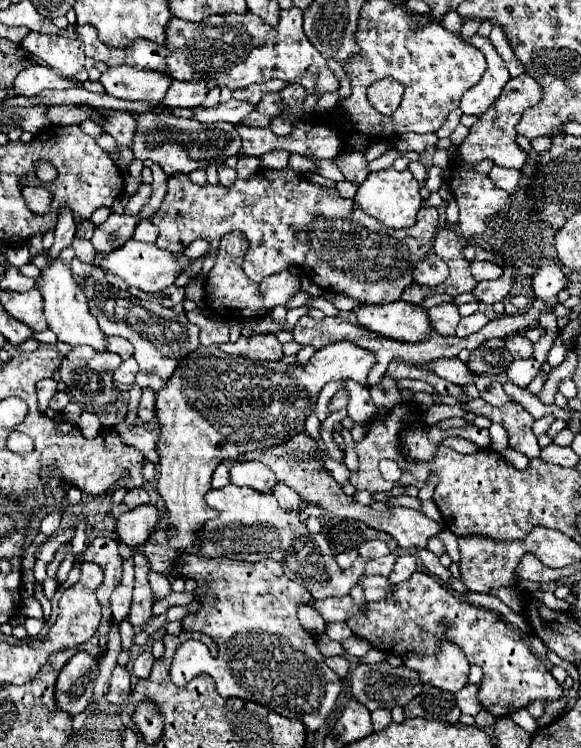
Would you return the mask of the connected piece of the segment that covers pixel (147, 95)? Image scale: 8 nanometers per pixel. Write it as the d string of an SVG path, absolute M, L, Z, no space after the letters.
M120 66L120 68L108 68L102 74L100 84L114 98L158 104L160 96L164 96L164 92L168 90L170 80L172 80L170 76L164 76L160 72Z

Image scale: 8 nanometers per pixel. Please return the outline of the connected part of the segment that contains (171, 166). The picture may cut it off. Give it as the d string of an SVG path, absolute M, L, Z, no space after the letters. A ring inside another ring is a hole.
M156 112L140 114L136 120L136 136L134 136L134 156L140 160L150 158L152 162L160 164L166 174L188 174L198 168L218 166L228 156L236 156L240 152L240 134L234 124L230 122L216 122L216 124L202 124L194 118L176 118Z

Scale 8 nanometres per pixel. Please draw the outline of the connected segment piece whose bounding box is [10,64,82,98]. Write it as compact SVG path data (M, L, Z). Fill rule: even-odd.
M32 64L32 66L26 66L24 72L20 72L20 74L16 76L16 80L12 82L10 88L12 88L18 96L32 98L32 96L40 94L40 92L46 90L46 88L66 90L66 88L72 88L72 86L82 86L82 84L58 76L58 74L56 74L52 68L48 68L48 66Z

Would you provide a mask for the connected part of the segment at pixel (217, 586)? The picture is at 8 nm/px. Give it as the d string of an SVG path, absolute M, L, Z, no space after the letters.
M184 552L176 574L180 578L194 578L198 582L196 598L204 602L198 612L182 618L182 628L208 634L218 642L220 654L218 658L212 658L210 652L208 658L174 658L170 666L172 682L186 686L194 676L206 672L214 678L220 696L254 700L286 718L304 722L308 732L316 732L334 710L342 680L326 666L314 634L296 616L298 608L312 600L312 594L288 580L282 564L276 560L250 564L240 560L208 560Z

